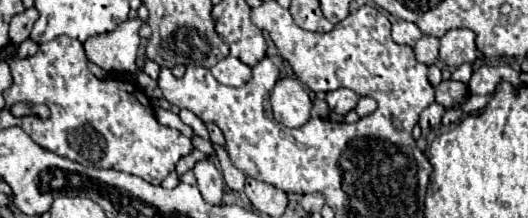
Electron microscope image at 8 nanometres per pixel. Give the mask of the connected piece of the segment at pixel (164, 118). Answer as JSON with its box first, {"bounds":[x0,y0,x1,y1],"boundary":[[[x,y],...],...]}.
{"bounds":[156,110,194,138],"boundary":[[[158,110],[158,112],[156,112],[156,118],[158,118],[160,124],[164,124],[164,126],[168,126],[168,128],[176,128],[176,130],[180,130],[184,136],[188,136],[188,138],[194,136],[192,128],[186,126],[186,124],[178,118],[178,114],[172,114],[172,112],[166,112],[166,110]]]}

